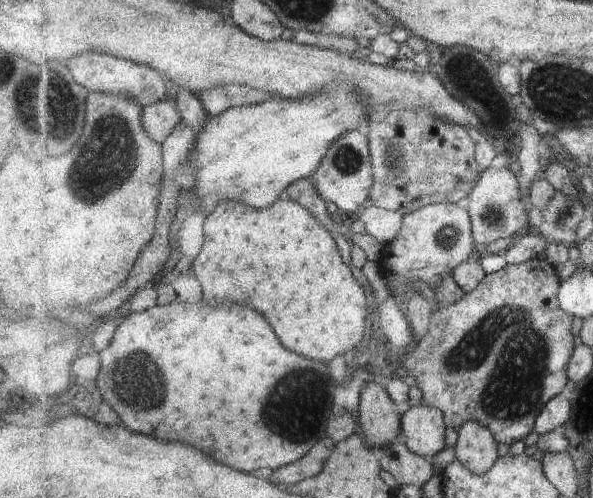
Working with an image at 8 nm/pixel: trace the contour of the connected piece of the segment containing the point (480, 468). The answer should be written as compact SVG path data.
M477 421L466 422L459 430L456 448L457 459L473 474L483 476L496 465L500 457L498 440L488 427Z

